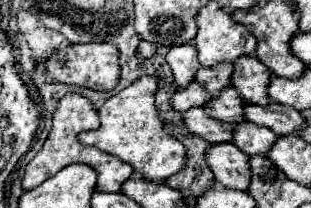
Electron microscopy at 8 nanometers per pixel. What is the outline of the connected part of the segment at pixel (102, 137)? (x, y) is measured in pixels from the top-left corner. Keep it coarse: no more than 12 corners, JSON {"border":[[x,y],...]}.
{"border":[[137,78],[81,132],[145,180],[181,170],[185,146],[163,130],[157,78]]}

